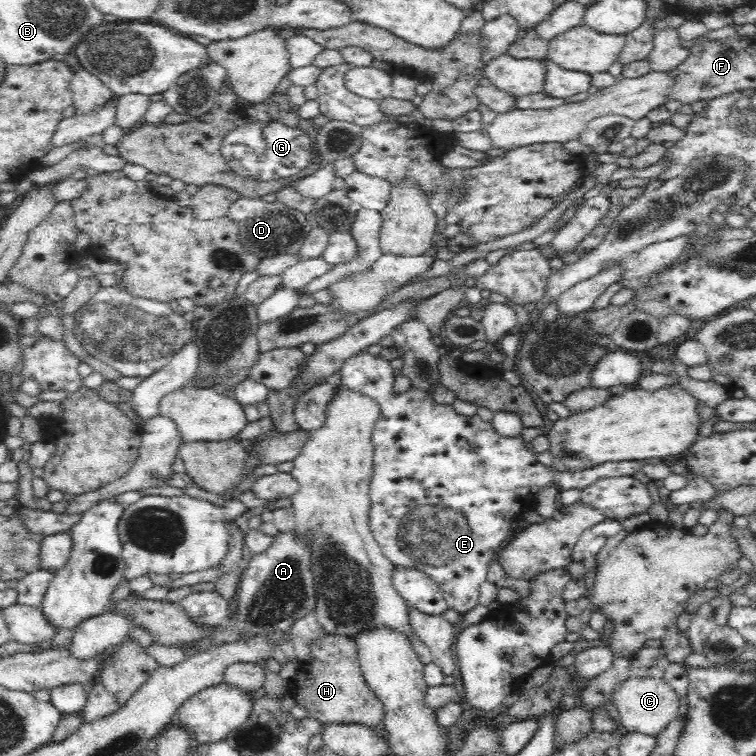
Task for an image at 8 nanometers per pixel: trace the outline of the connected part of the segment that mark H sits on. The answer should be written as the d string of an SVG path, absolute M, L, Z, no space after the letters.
M329 634L312 640L312 661L300 664L299 676L291 683L291 695L297 705L308 711L308 718L328 724L358 724L368 729L381 726L385 718L385 707L367 686L361 672L357 646L350 637Z

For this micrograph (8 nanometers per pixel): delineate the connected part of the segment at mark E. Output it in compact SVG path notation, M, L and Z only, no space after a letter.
M368 352L354 355L344 361L340 370L341 381L346 388L364 393L379 406L379 417L371 434L375 454L368 487L368 526L373 539L394 567L415 568L435 580L448 603L447 608L460 614L477 605L479 588L486 581L488 565L510 538L513 519L531 510L545 484L553 480L560 491L568 488L582 490L597 478L631 476L646 463L603 462L580 472L561 474L554 466L546 467L538 463L534 452L526 447L521 436L498 434L494 425L483 420L478 413L472 416L459 414L452 403L440 404L432 399L428 391L412 386L396 393L394 368L380 355L373 356Z

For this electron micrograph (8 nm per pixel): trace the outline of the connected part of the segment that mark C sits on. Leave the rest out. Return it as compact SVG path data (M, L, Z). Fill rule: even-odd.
M630 677L614 686L612 704L620 715L619 725L627 733L641 733L648 736L658 736L668 724L671 724L678 714L680 699L672 687L665 681L654 678Z

